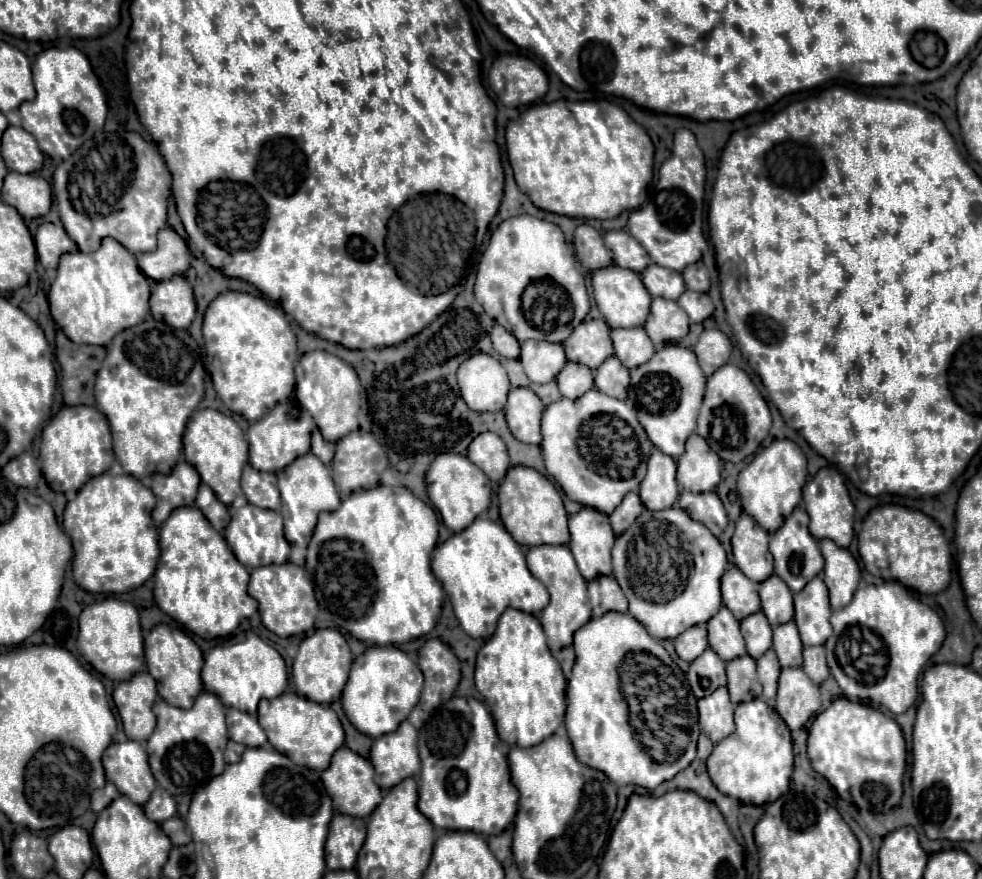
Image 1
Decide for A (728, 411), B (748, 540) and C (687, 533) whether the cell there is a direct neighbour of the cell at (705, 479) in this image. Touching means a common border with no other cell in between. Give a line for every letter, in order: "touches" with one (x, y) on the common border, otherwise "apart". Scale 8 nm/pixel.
A: touches (709, 445)
B: apart
C: apart

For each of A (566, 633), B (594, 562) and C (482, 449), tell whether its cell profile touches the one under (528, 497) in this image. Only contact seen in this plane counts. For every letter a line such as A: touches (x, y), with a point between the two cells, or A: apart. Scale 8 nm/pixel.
A: touches (546, 544)
B: touches (568, 529)
C: touches (504, 475)

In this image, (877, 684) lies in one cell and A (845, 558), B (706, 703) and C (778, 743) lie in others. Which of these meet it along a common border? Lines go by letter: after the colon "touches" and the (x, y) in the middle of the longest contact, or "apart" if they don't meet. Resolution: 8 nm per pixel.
A: touches (851, 599)
B: apart
C: apart

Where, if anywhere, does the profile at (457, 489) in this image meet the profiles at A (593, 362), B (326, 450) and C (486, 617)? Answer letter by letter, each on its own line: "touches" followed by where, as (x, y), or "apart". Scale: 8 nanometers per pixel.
A: apart
B: apart
C: touches (467, 526)

